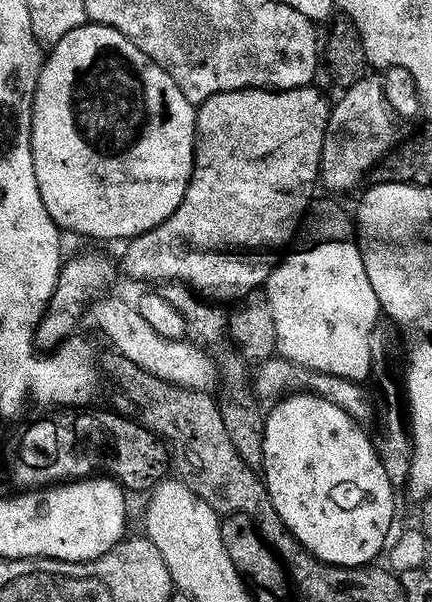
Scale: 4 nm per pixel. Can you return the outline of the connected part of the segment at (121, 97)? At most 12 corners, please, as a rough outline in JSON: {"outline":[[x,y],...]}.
{"outline":[[88,23],[50,46],[33,171],[60,230],[181,203],[196,106]]}

